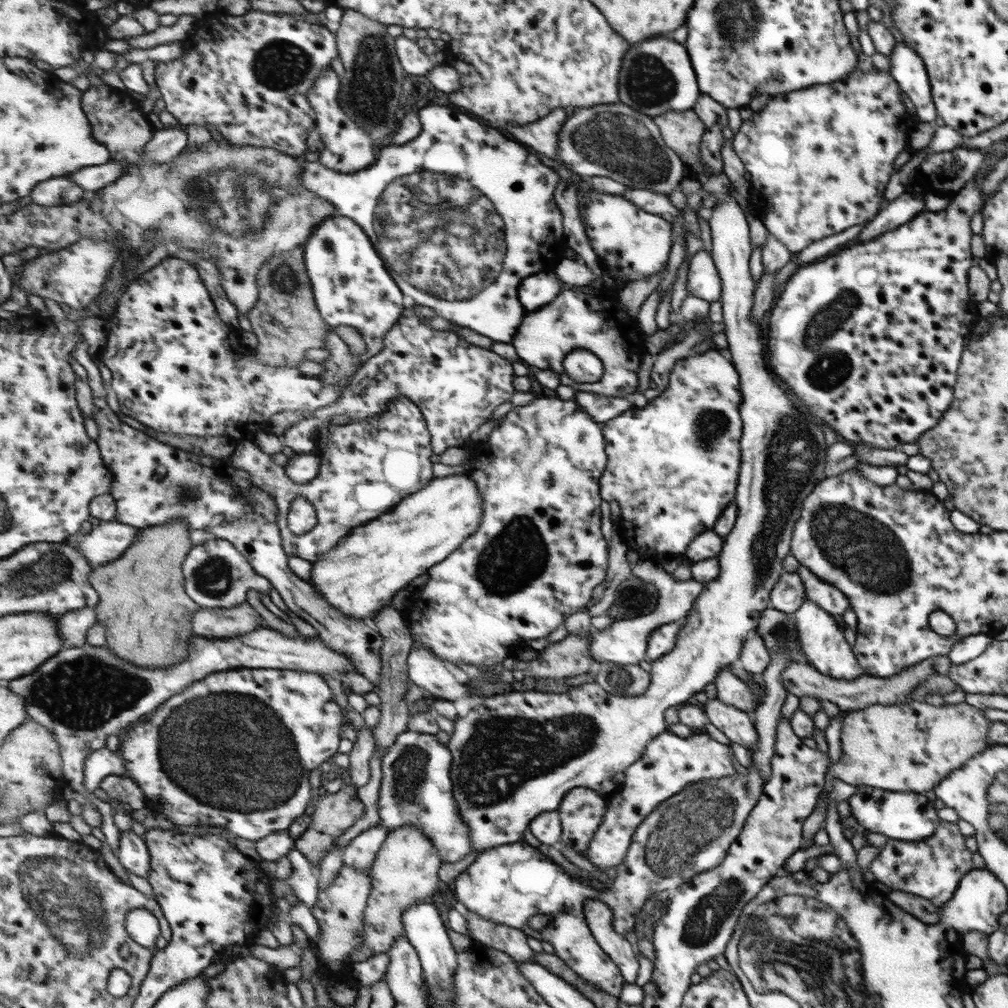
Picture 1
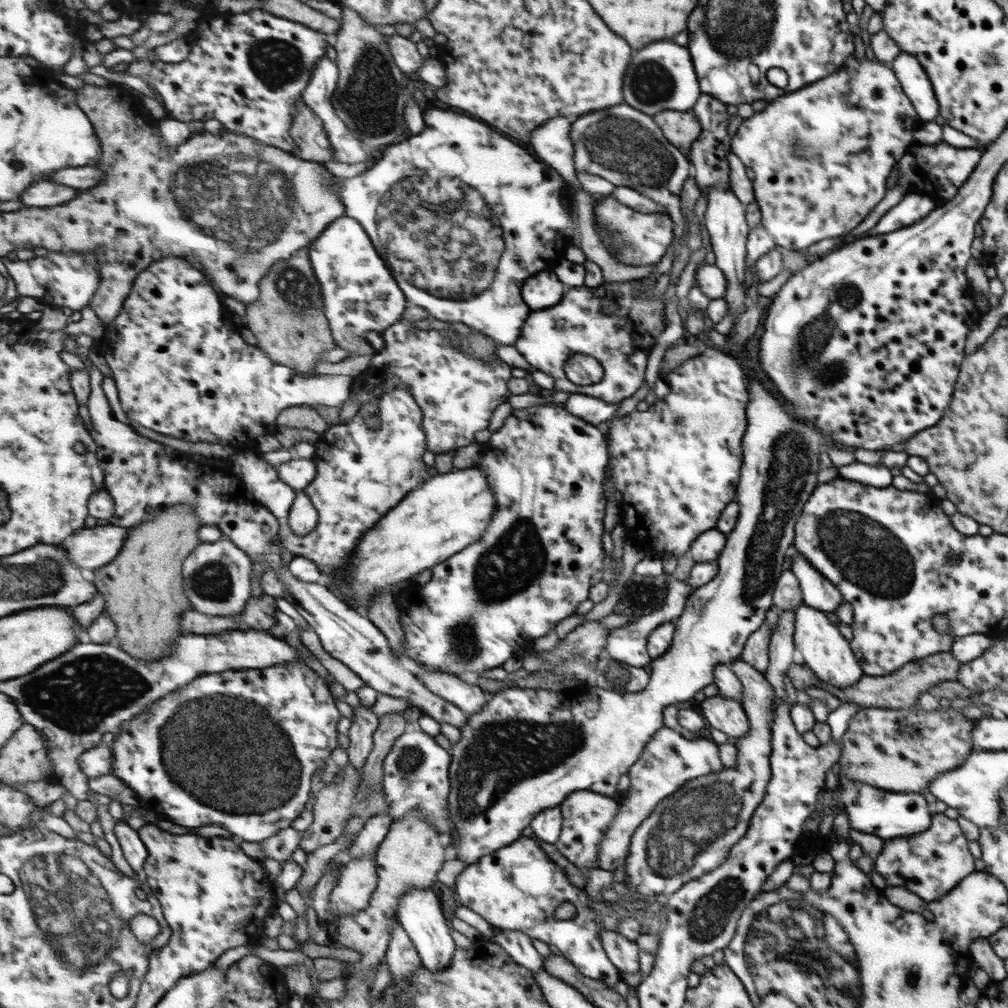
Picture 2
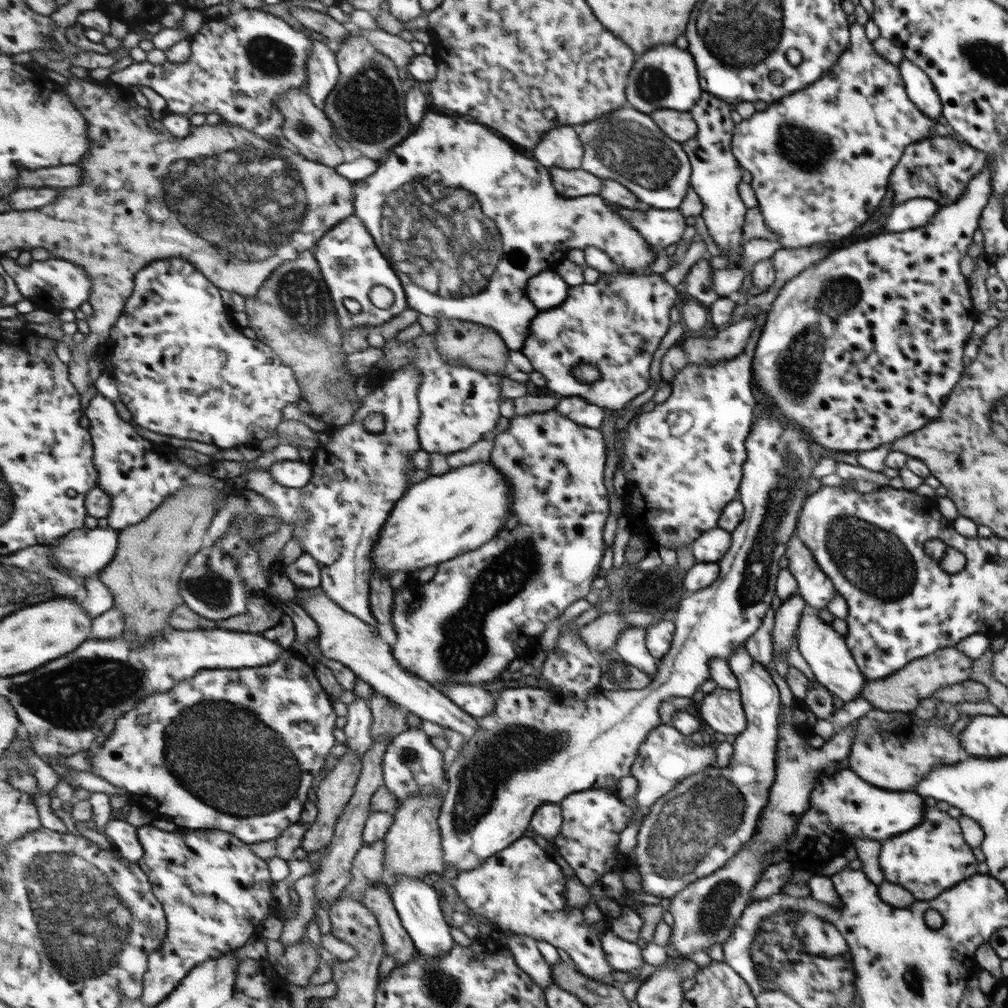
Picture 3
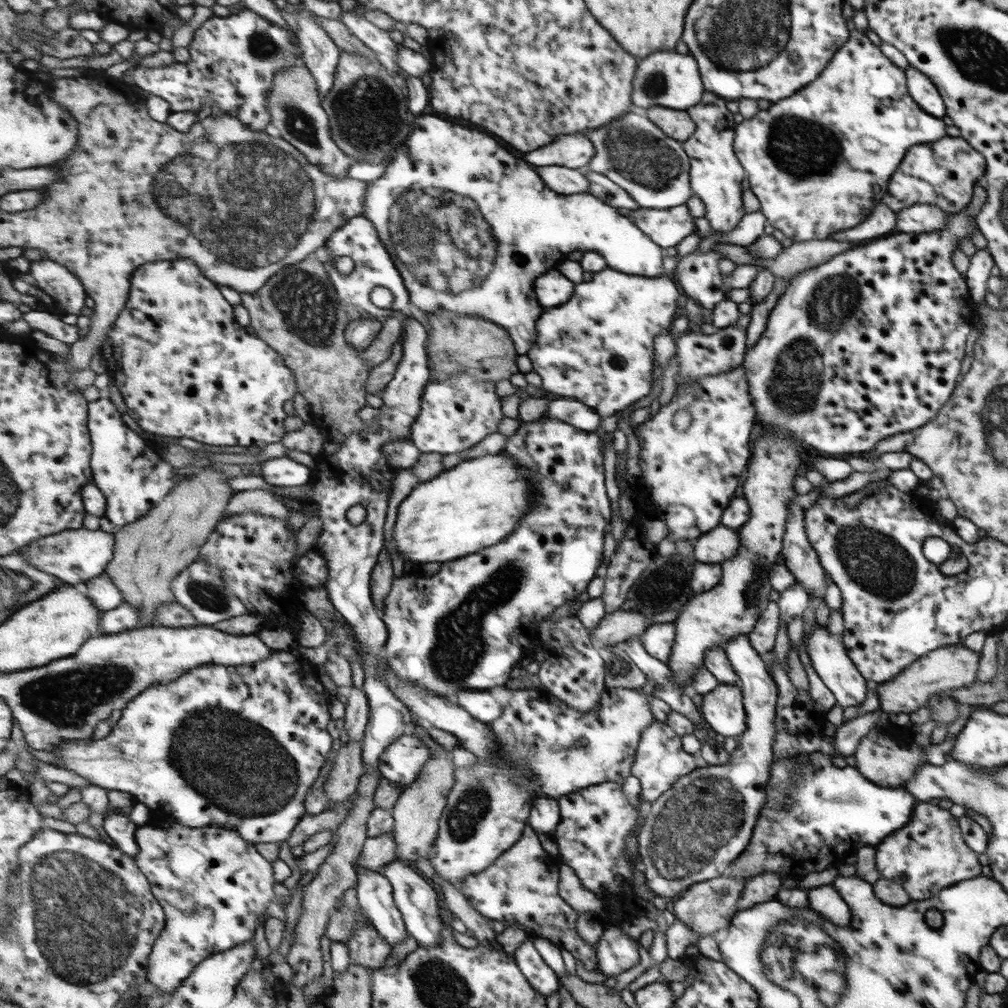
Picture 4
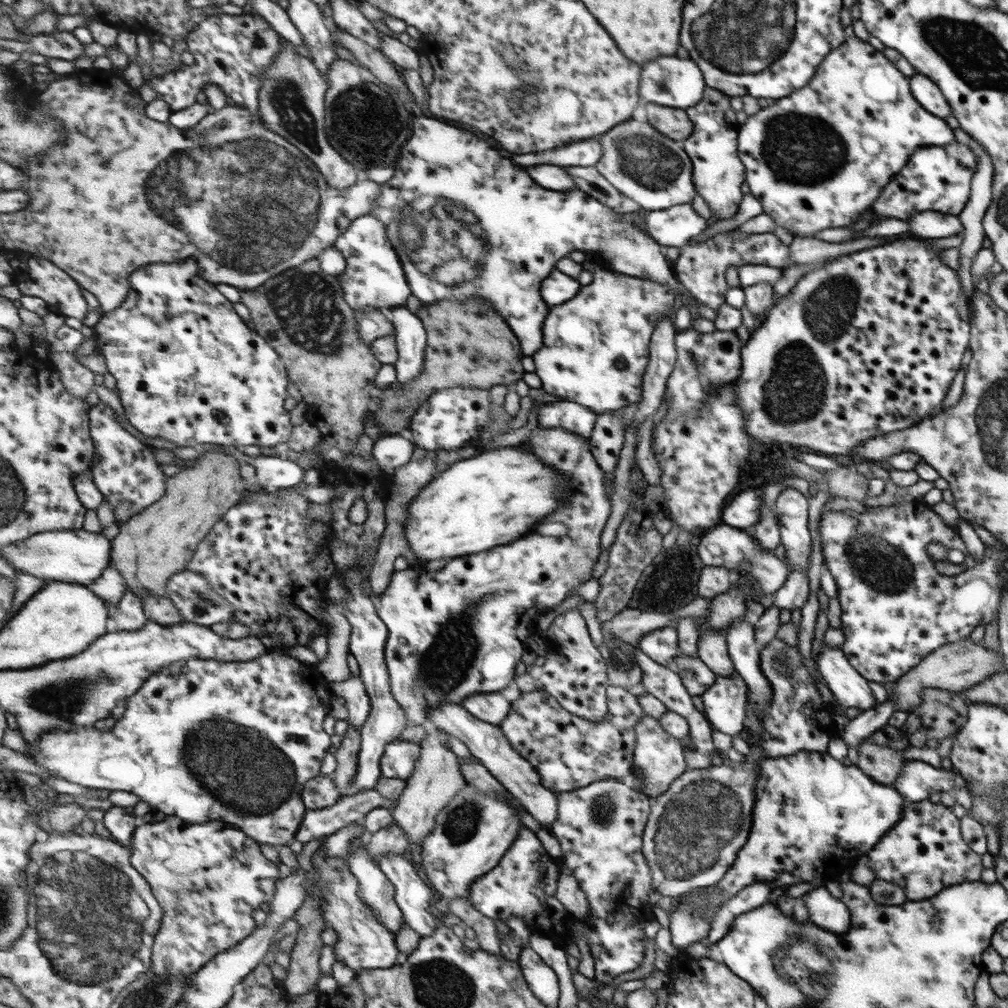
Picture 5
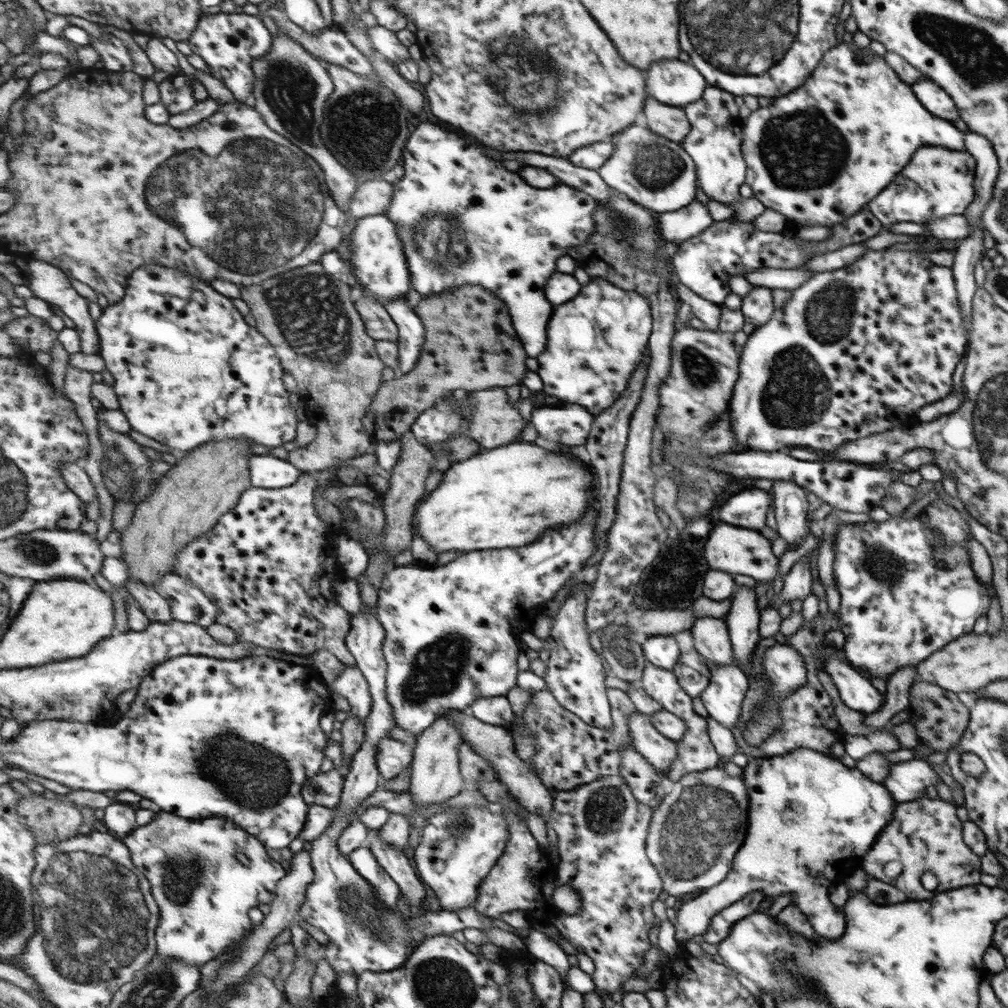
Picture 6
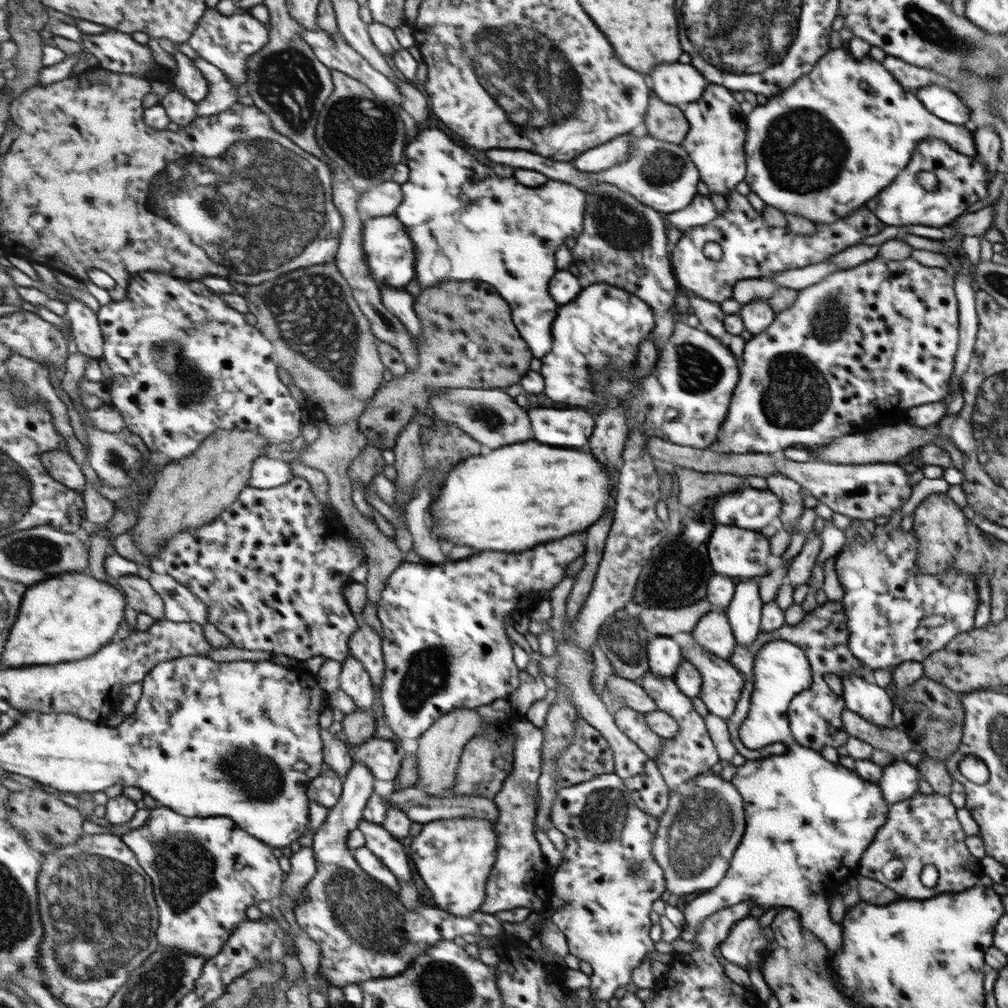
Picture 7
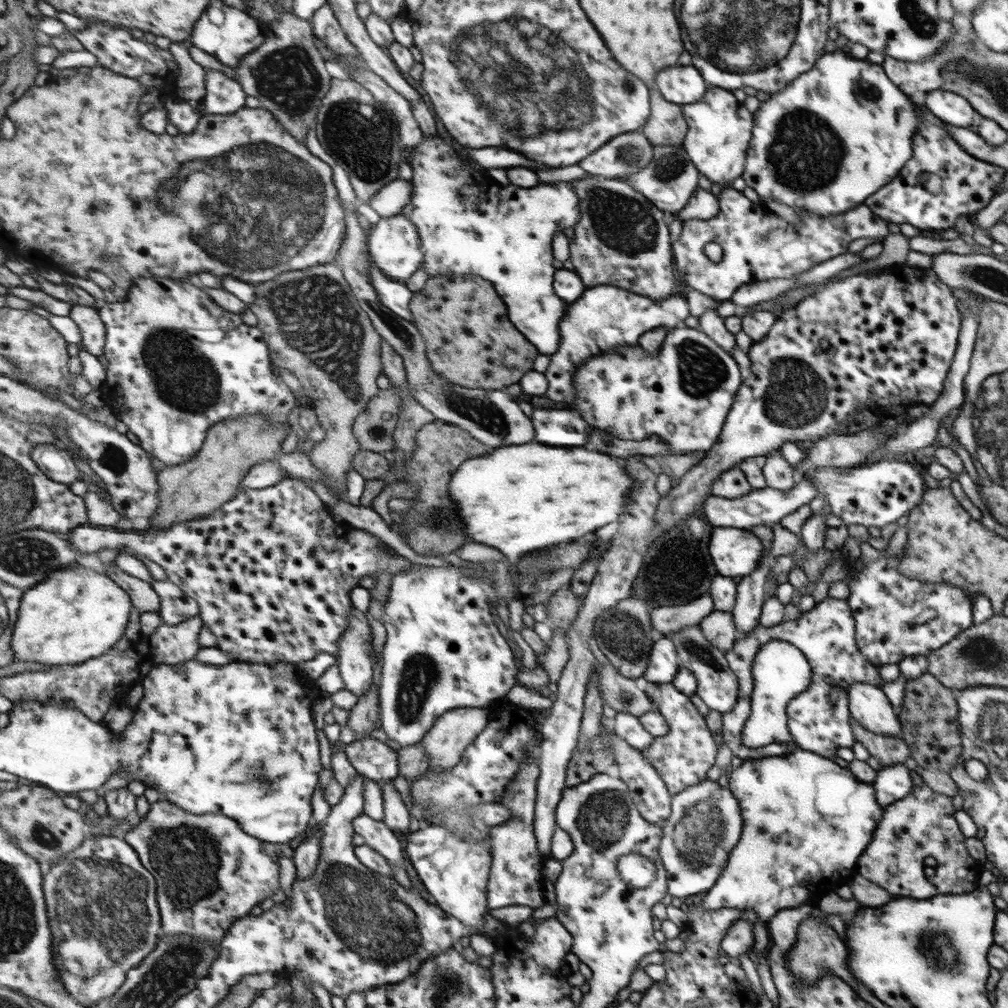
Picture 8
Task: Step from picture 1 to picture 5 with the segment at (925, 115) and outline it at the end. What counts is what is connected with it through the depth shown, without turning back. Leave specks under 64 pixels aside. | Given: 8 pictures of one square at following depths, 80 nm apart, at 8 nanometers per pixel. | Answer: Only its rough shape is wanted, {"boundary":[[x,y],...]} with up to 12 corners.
{"boundary":[[914,73],[912,96],[927,112],[951,115],[945,97],[930,78]]}

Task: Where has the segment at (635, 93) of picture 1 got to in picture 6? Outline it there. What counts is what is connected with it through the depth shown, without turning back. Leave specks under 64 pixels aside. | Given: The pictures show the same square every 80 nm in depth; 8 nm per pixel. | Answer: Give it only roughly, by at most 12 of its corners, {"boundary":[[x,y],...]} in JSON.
{"boundary":[[679,60],[646,72],[649,97],[672,107],[701,98],[701,74]]}

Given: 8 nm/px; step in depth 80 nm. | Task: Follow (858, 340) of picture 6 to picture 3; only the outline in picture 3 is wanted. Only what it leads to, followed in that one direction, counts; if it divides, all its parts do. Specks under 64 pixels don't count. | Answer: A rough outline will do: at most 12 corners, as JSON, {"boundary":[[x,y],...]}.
{"boundary":[[991,165],[787,280],[756,393],[825,451],[938,418]]}

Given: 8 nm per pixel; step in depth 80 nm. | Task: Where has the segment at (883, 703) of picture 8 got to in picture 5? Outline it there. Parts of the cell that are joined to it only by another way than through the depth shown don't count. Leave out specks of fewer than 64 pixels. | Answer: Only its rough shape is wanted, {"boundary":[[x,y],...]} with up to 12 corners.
{"boundary":[[825,644],[817,670],[837,702],[850,712],[876,700],[840,648]]}

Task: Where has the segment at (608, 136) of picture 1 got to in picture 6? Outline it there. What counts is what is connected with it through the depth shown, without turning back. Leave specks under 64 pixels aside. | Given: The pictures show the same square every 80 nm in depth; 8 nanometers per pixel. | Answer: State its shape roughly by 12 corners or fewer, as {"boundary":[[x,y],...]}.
{"boundary":[[632,124],[608,140],[603,182],[654,213],[695,198],[680,143]]}

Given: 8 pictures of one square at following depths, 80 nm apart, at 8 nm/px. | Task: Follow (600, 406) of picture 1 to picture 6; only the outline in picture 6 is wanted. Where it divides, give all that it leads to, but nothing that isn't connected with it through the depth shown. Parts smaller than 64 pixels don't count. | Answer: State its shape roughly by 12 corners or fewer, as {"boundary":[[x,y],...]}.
{"boundary":[[583,406],[539,407],[541,437],[567,446],[586,441],[594,416]]}

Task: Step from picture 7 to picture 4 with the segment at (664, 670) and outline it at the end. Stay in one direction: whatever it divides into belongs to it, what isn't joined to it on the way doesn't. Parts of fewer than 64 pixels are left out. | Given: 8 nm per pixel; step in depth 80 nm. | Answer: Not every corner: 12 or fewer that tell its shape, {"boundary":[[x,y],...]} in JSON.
{"boundary":[[673,622],[652,624],[641,634],[646,651],[665,663],[674,646]]}

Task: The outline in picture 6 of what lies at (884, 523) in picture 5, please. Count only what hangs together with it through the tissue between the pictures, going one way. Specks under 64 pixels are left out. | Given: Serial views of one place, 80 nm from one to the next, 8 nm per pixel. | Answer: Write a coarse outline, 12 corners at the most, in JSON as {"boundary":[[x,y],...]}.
{"boundary":[[922,511],[841,525],[844,658],[885,682],[986,616]]}

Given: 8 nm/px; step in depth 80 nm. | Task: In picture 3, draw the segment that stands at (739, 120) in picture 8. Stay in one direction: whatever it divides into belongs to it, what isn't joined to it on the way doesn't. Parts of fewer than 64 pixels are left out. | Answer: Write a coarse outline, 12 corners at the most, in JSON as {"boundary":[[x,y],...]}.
{"boundary":[[702,91],[682,142],[713,242],[737,255],[745,206],[729,106]]}

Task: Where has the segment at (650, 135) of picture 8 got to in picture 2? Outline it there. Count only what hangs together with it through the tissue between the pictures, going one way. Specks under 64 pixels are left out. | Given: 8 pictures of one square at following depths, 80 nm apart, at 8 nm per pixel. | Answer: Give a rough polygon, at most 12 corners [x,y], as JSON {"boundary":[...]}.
{"boundary":[[661,111],[652,117],[666,140],[689,152],[702,132],[685,112]]}

